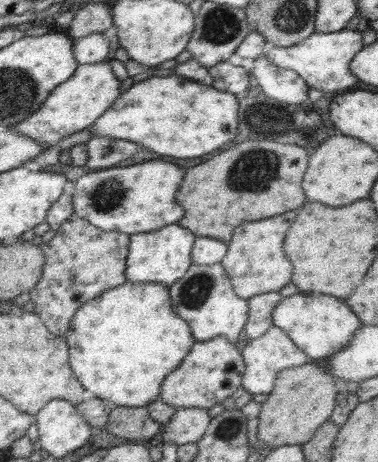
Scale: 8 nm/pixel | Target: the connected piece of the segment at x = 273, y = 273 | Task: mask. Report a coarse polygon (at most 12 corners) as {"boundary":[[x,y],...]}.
{"boundary":[[299,211],[236,229],[223,264],[251,300],[293,283]]}

